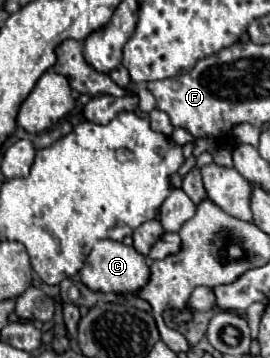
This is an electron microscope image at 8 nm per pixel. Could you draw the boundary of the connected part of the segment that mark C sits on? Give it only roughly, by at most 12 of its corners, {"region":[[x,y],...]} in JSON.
{"region":[[120,241],[92,247],[80,271],[88,289],[138,293],[148,257]]}

